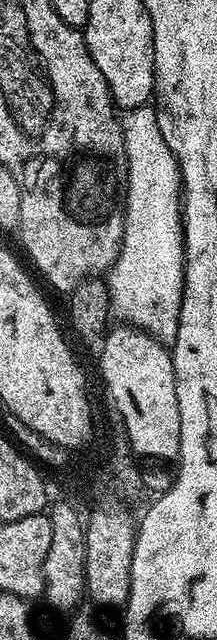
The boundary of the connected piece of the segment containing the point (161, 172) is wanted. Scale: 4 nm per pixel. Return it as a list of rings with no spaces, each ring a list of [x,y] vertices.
[[[145,105],[123,112],[120,119],[128,162],[128,192],[124,210],[124,236],[116,263],[150,265],[146,281],[132,307],[134,320],[156,329],[168,327],[160,342],[171,345],[178,333],[178,317],[184,296],[184,228],[182,226],[182,184],[176,158],[162,141],[155,106]]]

